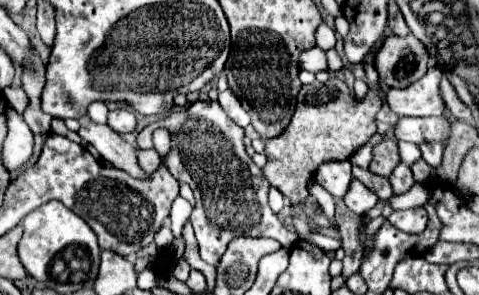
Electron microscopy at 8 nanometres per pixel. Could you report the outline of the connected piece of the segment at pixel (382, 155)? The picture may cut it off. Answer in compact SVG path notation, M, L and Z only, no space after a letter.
M383 139L383 142L373 152L373 160L369 164L369 172L387 178L399 162L401 162L401 158L399 158L397 142L390 139Z

